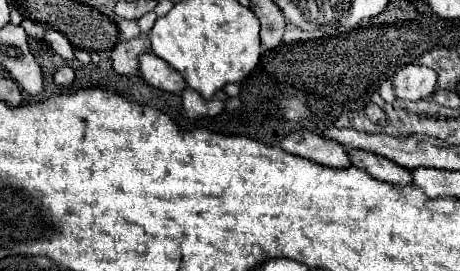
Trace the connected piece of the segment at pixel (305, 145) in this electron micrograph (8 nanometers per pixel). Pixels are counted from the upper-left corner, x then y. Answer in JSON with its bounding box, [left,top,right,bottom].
[281,130,351,168]

